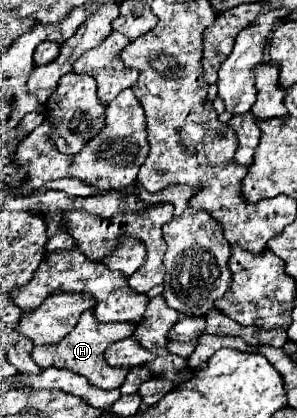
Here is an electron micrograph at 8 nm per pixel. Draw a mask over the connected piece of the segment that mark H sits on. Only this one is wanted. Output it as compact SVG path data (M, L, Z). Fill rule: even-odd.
M87 310L81 314L77 326L61 342L51 344L51 346L35 346L31 356L33 356L35 364L41 366L43 370L45 368L67 368L75 374L85 376L93 386L99 386L103 390L113 390L123 384L125 376L129 374L129 368L111 368L107 364L107 360L103 358L103 352L113 342L133 336L135 328L137 328L137 324L127 324L127 322L109 322L109 324L99 322L99 320L95 320L95 314L91 310Z

